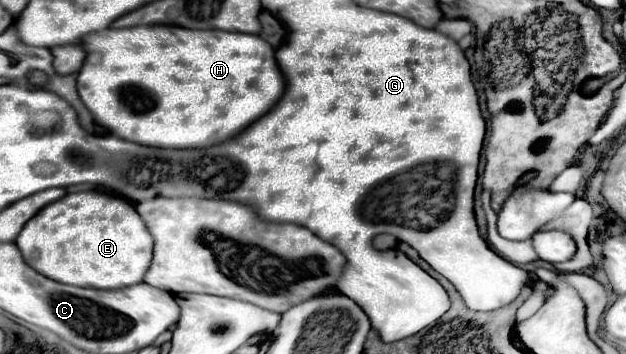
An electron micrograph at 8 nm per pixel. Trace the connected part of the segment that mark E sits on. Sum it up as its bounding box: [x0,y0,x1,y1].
[17,191,153,289]

